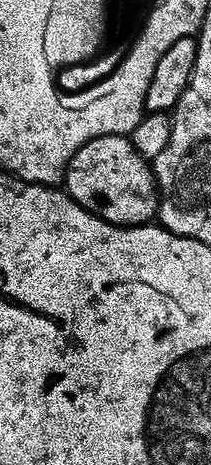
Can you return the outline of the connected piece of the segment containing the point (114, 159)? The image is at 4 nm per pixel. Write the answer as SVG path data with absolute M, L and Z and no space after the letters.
M104 135L84 143L66 164L64 189L80 207L113 225L144 225L153 222L158 212L158 182L154 179L151 162L140 156L126 135Z

